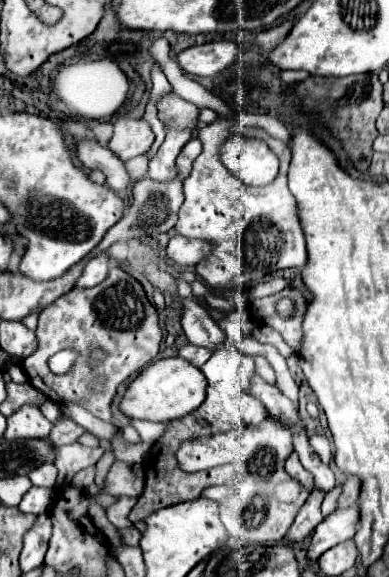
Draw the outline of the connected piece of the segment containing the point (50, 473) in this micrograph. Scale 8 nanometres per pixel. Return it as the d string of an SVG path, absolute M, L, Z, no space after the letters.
M42 464L36 470L30 472L30 478L34 478L34 486L46 486L52 488L58 478L58 468L54 464Z

